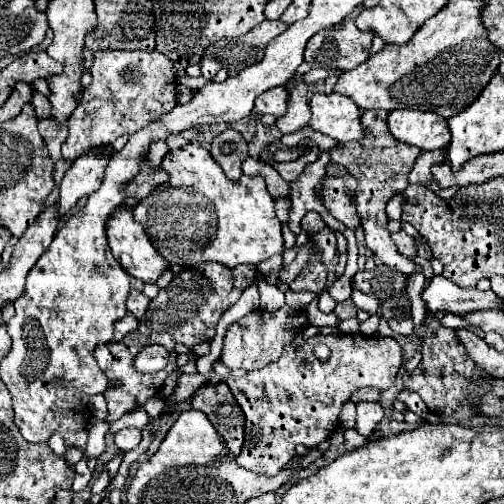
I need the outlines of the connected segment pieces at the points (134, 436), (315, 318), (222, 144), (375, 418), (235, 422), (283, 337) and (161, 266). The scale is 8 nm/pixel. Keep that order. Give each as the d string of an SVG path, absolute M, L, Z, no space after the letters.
M120 429L114 437L116 437L116 445L122 451L130 451L130 449L138 447L138 443L142 439L142 433L140 433L140 429Z
M318 297L312 299L312 303L308 305L306 313L310 315L310 323L316 325L316 327L324 327L324 325L332 325L332 327L336 327L338 321L340 321L334 313L322 313L322 311L318 309Z
M226 129L224 133L216 135L210 153L230 181L238 181L242 177L240 165L248 157L248 145L238 131Z
M362 401L356 403L356 415L356 431L366 437L384 417L384 407L378 401Z
M224 381L202 385L192 395L192 407L208 415L214 429L224 437L228 449L238 455L244 441L244 415Z
M284 305L278 311L264 311L264 309L256 309L248 315L244 315L242 319L238 319L236 323L230 325L226 337L224 337L224 347L222 347L222 355L220 361L228 367L228 369L246 369L246 371L254 371L254 369L262 369L268 363L278 361L284 345L292 343L294 337L298 333L302 333L308 327L308 317L304 321L304 313L302 311L294 311L288 305Z
M124 205L110 219L110 223L106 227L106 235L108 235L108 245L112 249L112 255L116 257L116 261L122 265L122 269L128 275L132 275L132 277L136 277L136 279L140 279L144 283L156 283L156 279L166 269L170 269L170 263L152 247L148 235L142 231L142 225L134 223L132 211L126 211Z

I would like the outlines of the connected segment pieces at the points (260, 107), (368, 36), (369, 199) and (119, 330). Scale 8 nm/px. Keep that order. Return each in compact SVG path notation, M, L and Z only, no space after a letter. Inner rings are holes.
M280 85L280 87L272 87L270 91L262 93L258 99L256 99L256 113L258 115L266 115L266 113L272 113L276 117L282 117L286 113L286 89Z
M346 17L338 27L318 31L314 35L304 51L304 60L313 68L340 69L348 71L358 67L370 57L370 45L372 45L374 33L372 31L360 31L352 17Z
M372 109L364 111L362 123L368 127L368 135L354 143L346 143L346 145L340 145L338 149L334 149L330 155L330 161L344 165L360 181L358 191L356 191L356 209L362 219L362 229L366 235L368 249L392 271L398 271L400 275L410 279L416 273L416 263L398 253L398 247L394 245L394 241L390 237L392 233L386 227L388 225L386 205L394 195L402 193L408 187L408 173L412 171L422 149L394 139L394 135L388 129L386 117L388 117L386 111L372 111Z
M128 313L124 319L120 319L120 321L116 323L114 341L122 341L128 333L132 333L132 331L136 331L136 329L138 329L138 325L136 325L136 317L134 317L132 313Z

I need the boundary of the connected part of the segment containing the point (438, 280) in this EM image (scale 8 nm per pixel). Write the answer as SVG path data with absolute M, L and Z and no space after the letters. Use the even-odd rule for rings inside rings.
M436 275L426 289L422 291L422 299L430 311L456 313L466 315L480 309L500 309L502 299L494 291L478 291L478 289L462 289L454 285L450 279Z

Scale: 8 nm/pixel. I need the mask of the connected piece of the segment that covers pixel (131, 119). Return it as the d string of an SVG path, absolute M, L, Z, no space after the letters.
M94 51L94 63L90 67L90 73L94 77L92 85L82 91L82 101L74 109L74 113L68 119L68 139L62 145L62 159L76 161L80 153L84 153L90 147L98 145L110 145L122 135L132 135L138 131L138 127L146 127L146 123L158 119L158 115L164 115L176 105L176 77L174 77L174 63L166 59L166 55L154 51Z

